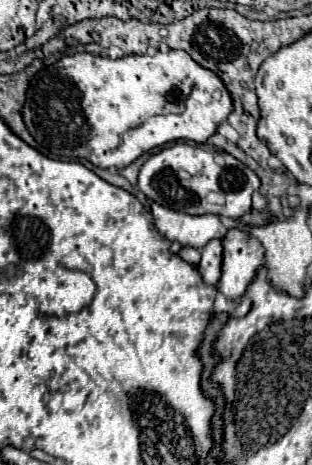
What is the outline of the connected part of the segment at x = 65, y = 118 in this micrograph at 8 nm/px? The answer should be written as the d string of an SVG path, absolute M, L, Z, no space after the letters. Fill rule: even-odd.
M184 50L122 60L88 52L66 56L30 80L22 120L34 140L54 156L86 158L98 168L120 170L166 142L184 138L202 144L228 118L232 98L226 86L214 72L198 66Z

